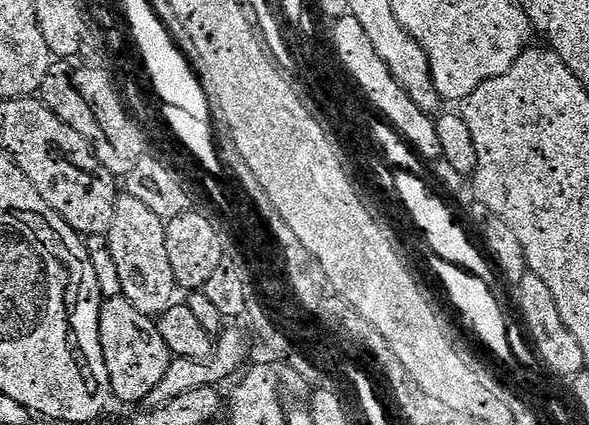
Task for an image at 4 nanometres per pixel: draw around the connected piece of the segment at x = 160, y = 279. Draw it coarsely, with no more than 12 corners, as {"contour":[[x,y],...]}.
{"contour":[[118,193],[107,235],[124,298],[174,305],[166,219]]}

